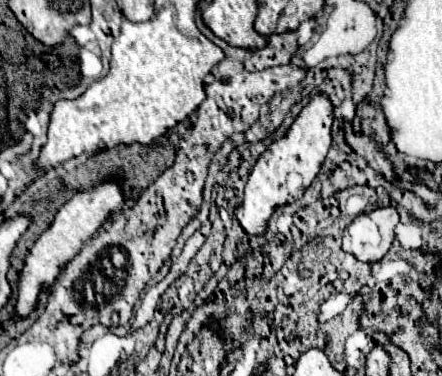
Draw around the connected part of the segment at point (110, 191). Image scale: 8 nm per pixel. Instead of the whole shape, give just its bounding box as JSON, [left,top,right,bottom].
[17,182,123,316]

